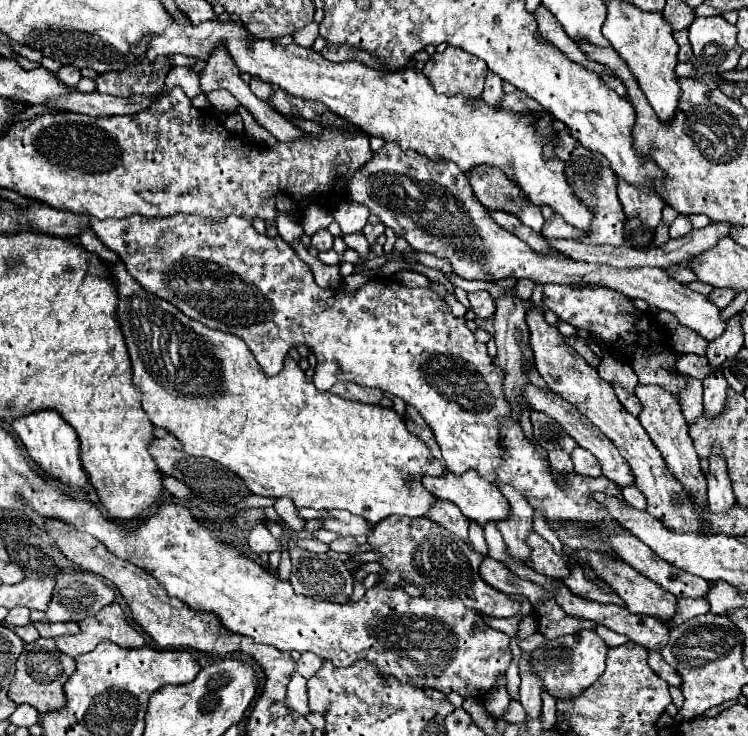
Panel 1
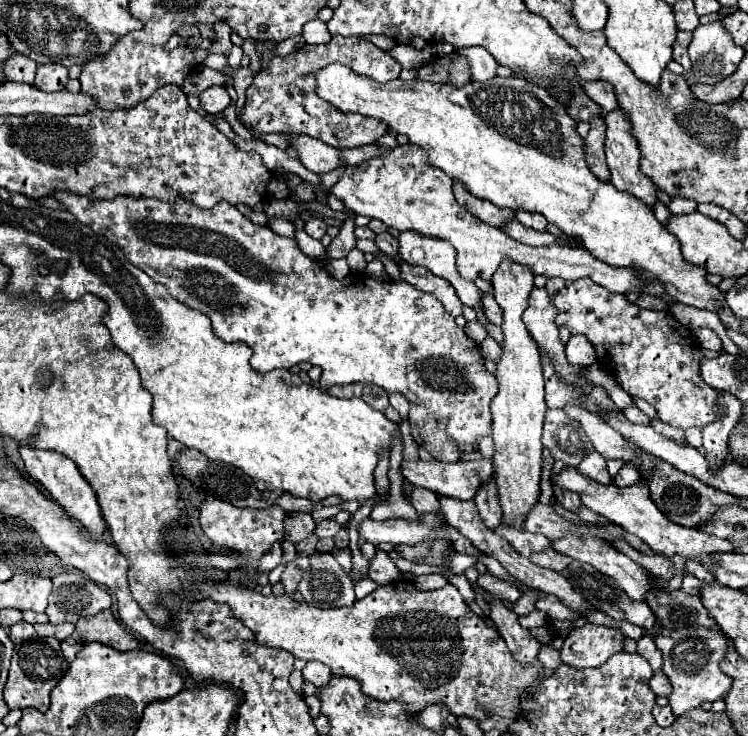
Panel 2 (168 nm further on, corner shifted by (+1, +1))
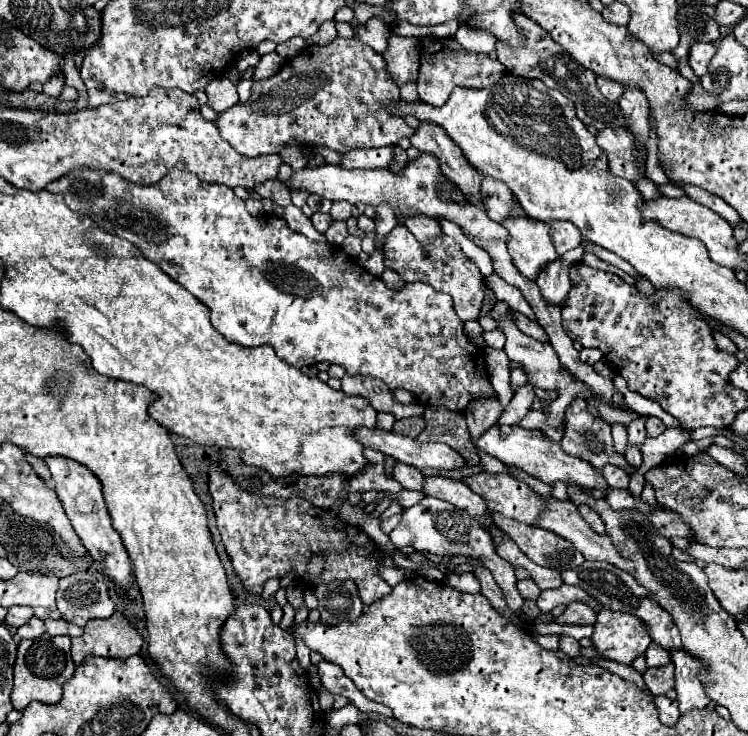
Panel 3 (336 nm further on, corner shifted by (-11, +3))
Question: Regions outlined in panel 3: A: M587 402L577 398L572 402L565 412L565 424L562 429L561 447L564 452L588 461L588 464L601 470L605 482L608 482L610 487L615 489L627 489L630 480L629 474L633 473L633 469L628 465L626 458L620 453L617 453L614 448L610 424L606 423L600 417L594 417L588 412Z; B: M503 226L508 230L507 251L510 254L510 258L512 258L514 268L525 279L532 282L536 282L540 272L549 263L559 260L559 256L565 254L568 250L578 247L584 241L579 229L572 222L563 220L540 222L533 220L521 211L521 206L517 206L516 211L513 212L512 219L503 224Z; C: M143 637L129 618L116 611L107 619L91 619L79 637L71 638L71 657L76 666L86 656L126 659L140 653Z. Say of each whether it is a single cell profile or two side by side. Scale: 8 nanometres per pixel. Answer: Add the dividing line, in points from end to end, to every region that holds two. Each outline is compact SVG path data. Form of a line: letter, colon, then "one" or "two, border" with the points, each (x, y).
A: two, border (601, 470), (607, 463), (611, 463), (622, 467), (629, 473)
B: two, border (547, 222), (549, 236), (555, 251), (559, 255)
C: one

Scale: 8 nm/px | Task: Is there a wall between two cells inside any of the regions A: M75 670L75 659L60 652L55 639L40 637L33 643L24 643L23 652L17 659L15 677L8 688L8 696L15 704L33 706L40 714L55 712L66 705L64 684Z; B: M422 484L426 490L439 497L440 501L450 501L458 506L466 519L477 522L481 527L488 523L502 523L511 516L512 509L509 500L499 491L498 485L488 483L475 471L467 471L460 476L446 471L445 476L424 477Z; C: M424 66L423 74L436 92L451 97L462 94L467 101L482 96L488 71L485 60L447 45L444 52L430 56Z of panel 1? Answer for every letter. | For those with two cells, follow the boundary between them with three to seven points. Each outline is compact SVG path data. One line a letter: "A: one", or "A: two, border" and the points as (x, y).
A: one
B: one
C: one

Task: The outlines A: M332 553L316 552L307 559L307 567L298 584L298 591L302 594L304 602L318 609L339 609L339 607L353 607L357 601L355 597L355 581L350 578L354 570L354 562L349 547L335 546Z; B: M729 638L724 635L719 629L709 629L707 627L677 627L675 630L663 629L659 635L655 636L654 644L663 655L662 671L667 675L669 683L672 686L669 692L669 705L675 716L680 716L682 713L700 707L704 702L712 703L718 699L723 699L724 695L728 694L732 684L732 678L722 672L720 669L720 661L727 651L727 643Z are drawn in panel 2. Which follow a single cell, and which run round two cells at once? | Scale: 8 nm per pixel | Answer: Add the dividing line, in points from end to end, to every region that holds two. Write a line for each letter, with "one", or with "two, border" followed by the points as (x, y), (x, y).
A: two, border (331, 553), (340, 565), (349, 576)
B: one

